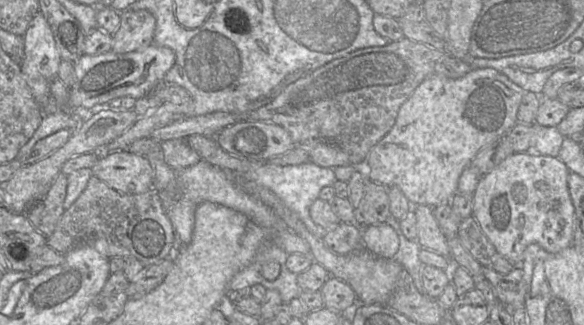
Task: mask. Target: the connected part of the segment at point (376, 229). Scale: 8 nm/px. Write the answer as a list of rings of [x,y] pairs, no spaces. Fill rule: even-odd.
[[[372,224],[362,232],[361,247],[375,256],[393,258],[399,248],[399,235],[390,224]]]

